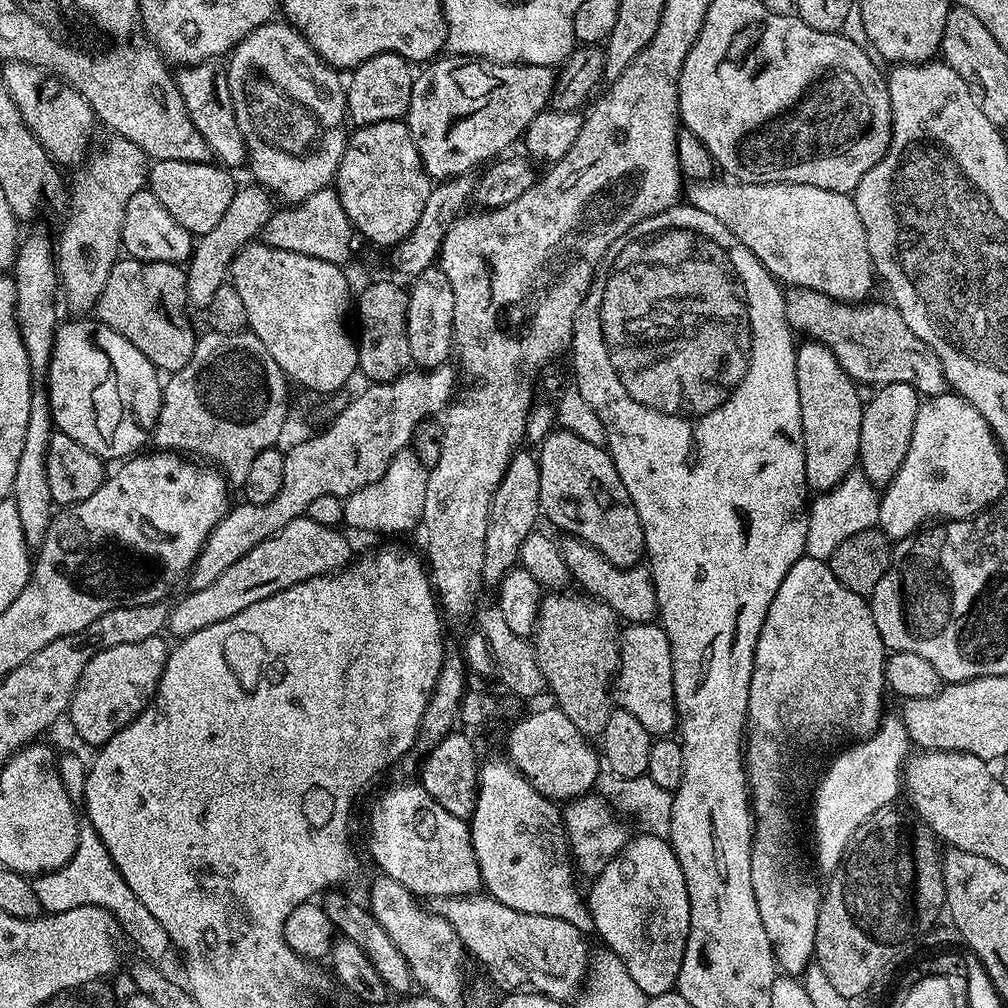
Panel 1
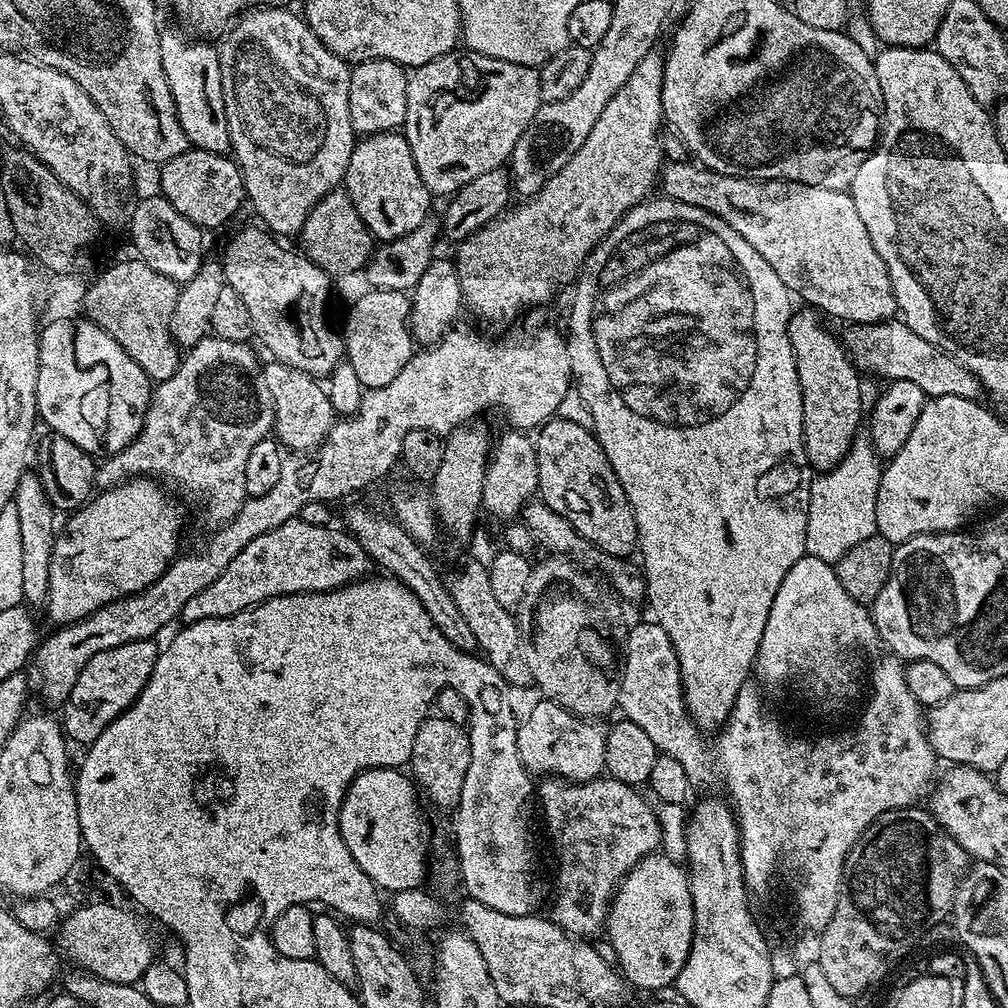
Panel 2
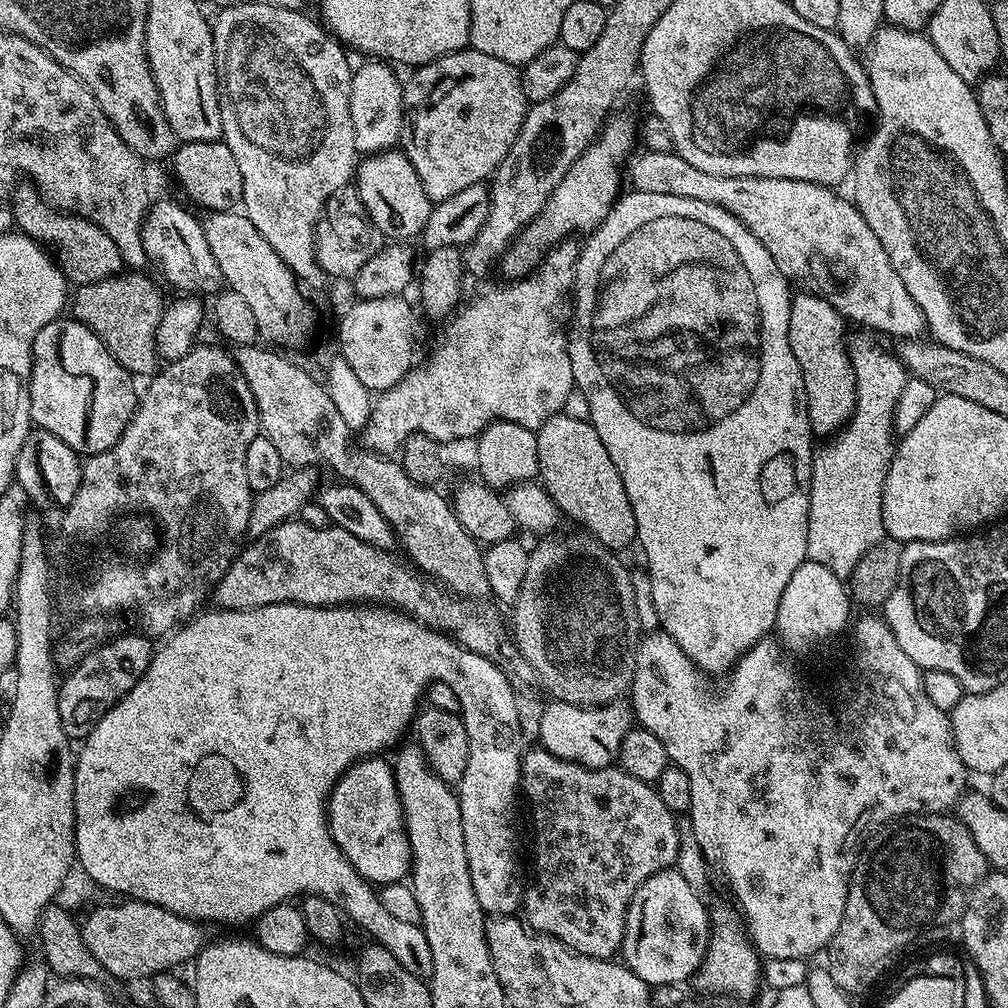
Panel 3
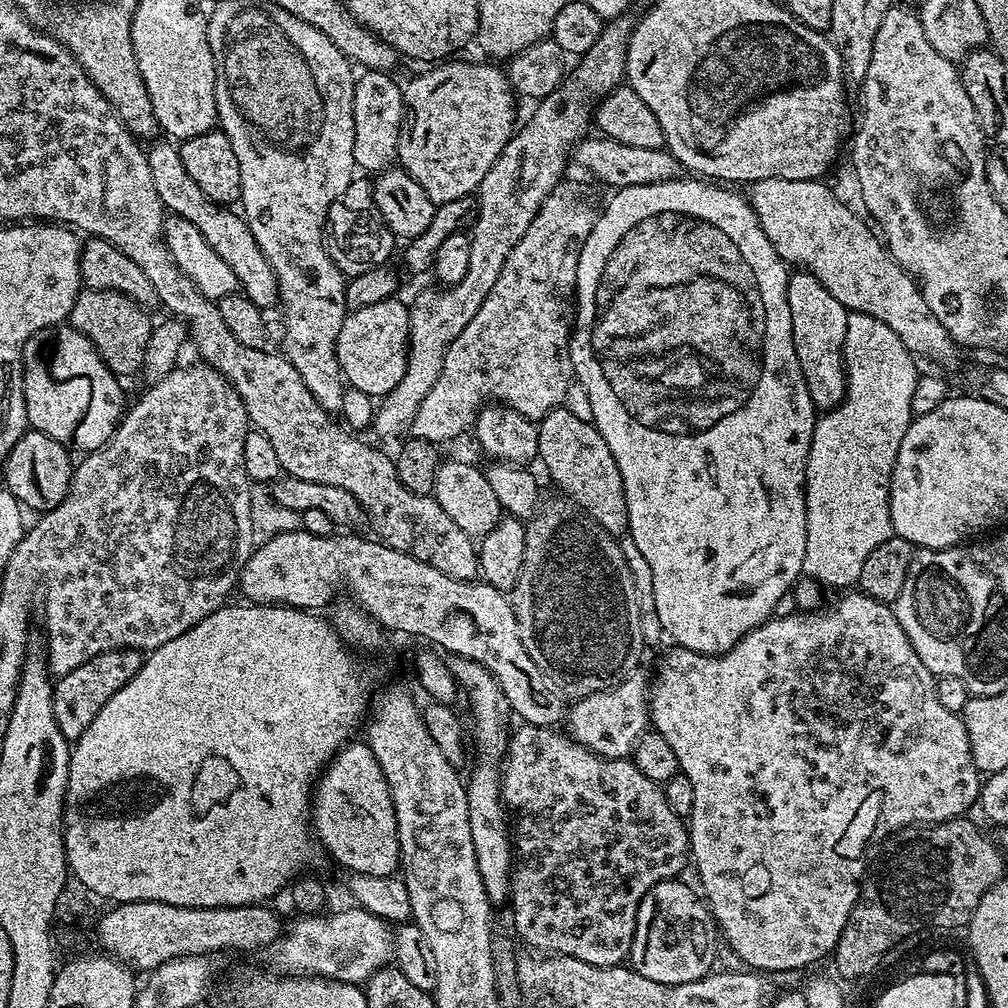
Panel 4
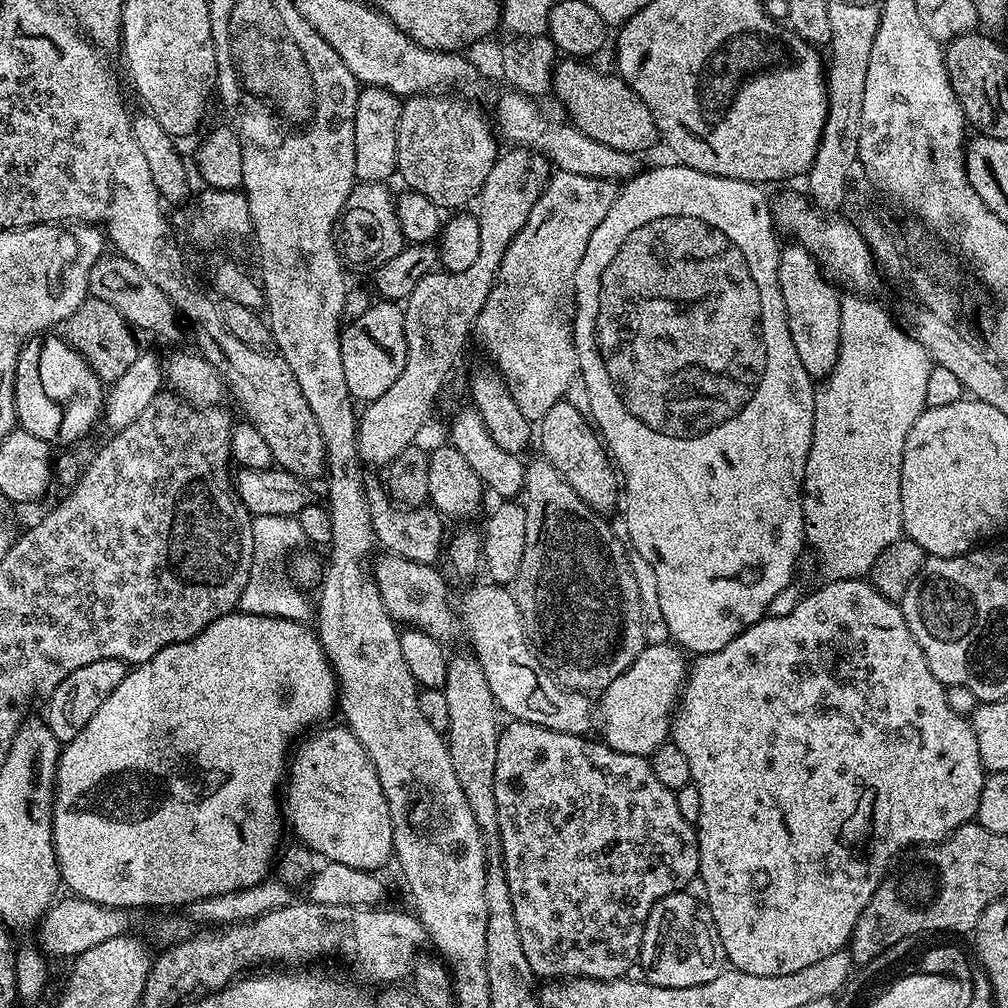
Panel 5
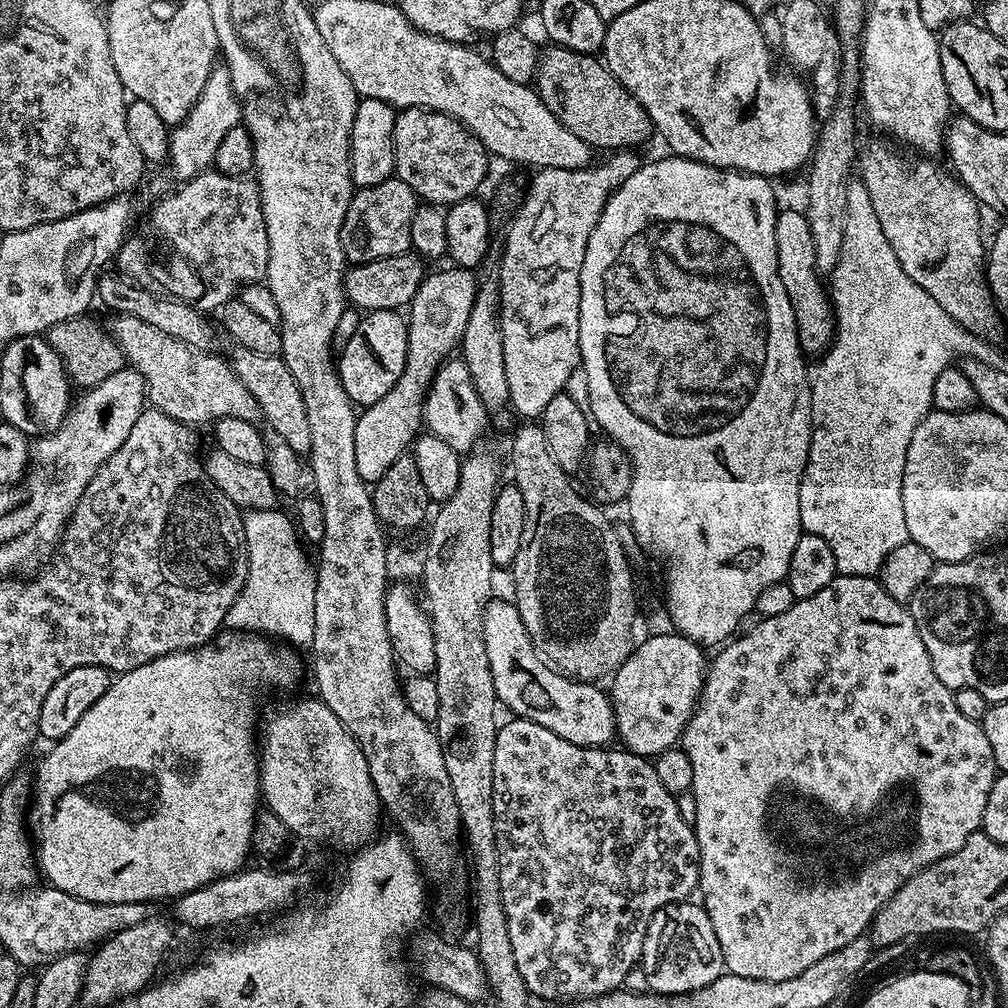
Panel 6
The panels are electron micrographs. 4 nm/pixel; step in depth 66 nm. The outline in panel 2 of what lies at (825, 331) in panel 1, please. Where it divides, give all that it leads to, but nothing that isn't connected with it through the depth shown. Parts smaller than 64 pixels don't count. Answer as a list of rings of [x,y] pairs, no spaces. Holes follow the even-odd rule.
[[[893,318],[882,322],[874,322],[873,324],[848,324],[845,329],[845,332],[842,332],[844,349],[861,373],[867,374],[869,372],[872,376],[881,376],[884,382],[900,379],[914,382],[928,398],[933,396],[957,396],[967,400],[981,399],[982,389],[979,378],[970,370],[966,370],[966,366],[962,366],[962,362],[955,360],[949,352],[943,352],[934,342],[926,342],[926,338],[922,338],[922,334],[910,330],[910,326],[905,324],[903,319]]]

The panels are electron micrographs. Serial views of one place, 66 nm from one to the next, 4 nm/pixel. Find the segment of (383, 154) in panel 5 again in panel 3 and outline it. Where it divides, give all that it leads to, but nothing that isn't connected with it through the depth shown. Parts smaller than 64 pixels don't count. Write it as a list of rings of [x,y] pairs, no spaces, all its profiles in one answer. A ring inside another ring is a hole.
[[[375,58],[364,63],[368,64],[357,67],[350,82],[350,122],[354,122],[354,146],[360,154],[386,152],[395,149],[404,134],[404,84],[396,77],[397,69],[391,63]]]

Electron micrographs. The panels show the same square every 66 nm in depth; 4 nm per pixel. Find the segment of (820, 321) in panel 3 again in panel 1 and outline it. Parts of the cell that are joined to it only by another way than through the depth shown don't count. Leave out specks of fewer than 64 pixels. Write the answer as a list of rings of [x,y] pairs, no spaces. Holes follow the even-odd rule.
[[[808,340],[797,347],[796,377],[802,406],[808,486],[816,494],[829,492],[857,467],[860,458],[859,435],[862,434],[866,404],[863,399],[860,401],[861,389],[856,381],[844,373],[832,350],[817,340]]]

